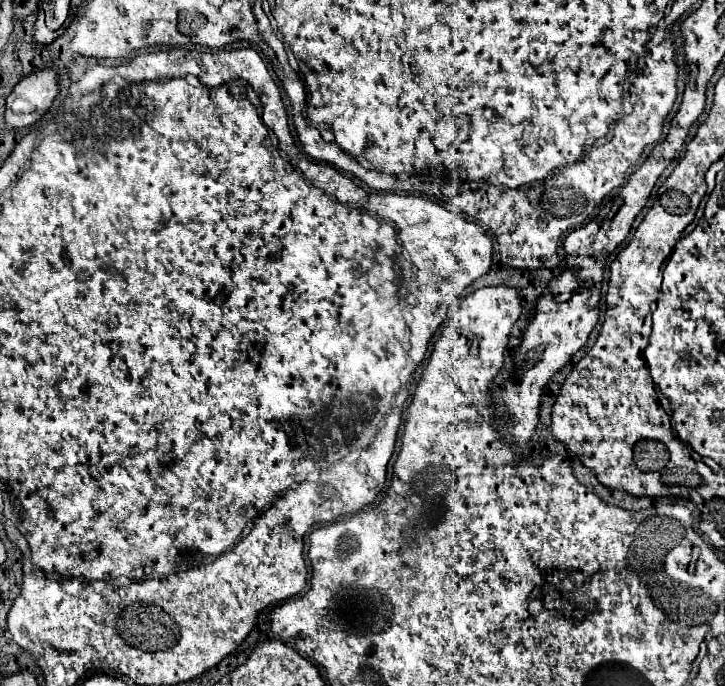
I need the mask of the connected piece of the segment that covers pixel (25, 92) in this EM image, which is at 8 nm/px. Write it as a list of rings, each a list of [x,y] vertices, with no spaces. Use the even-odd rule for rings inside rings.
[[[43,69],[23,77],[7,97],[5,129],[21,129],[39,121],[57,97],[55,81],[53,69]],[[17,97],[23,99],[23,105],[17,101]]]

